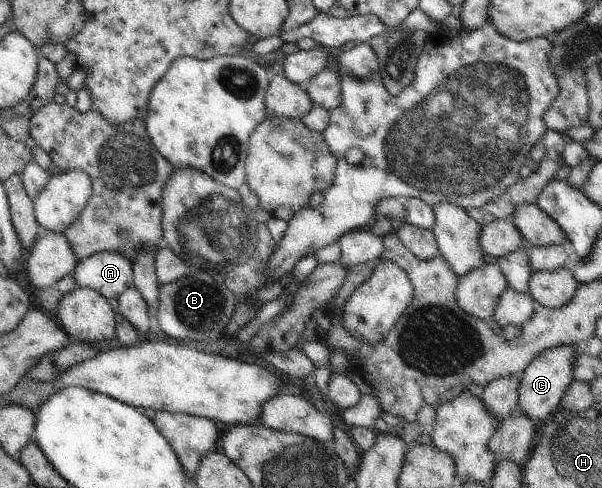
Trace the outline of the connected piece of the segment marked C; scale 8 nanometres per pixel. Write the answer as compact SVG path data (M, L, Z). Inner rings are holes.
M582 344L555 346L538 354L520 375L517 412L524 413L532 422L547 422L560 409L562 397L575 380L573 374L579 350L584 350Z

